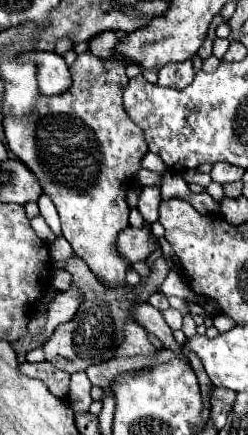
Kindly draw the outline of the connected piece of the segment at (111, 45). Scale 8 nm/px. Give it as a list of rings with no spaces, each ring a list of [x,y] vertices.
[[[107,32],[107,34],[99,34],[99,38],[91,38],[89,40],[89,50],[93,54],[99,54],[99,58],[105,60],[113,60],[117,56],[117,42],[121,40],[119,32]]]

